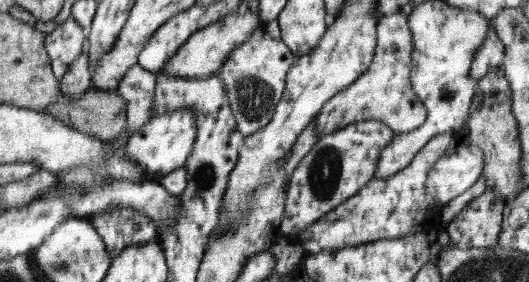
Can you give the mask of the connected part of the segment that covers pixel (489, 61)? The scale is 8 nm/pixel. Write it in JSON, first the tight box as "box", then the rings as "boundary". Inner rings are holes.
{"box":[469,24,505,79],"boundary":[[[491,24],[484,42],[472,59],[469,75],[475,79],[486,76],[488,72],[502,64],[504,55],[505,46],[495,34],[494,26]]]}

